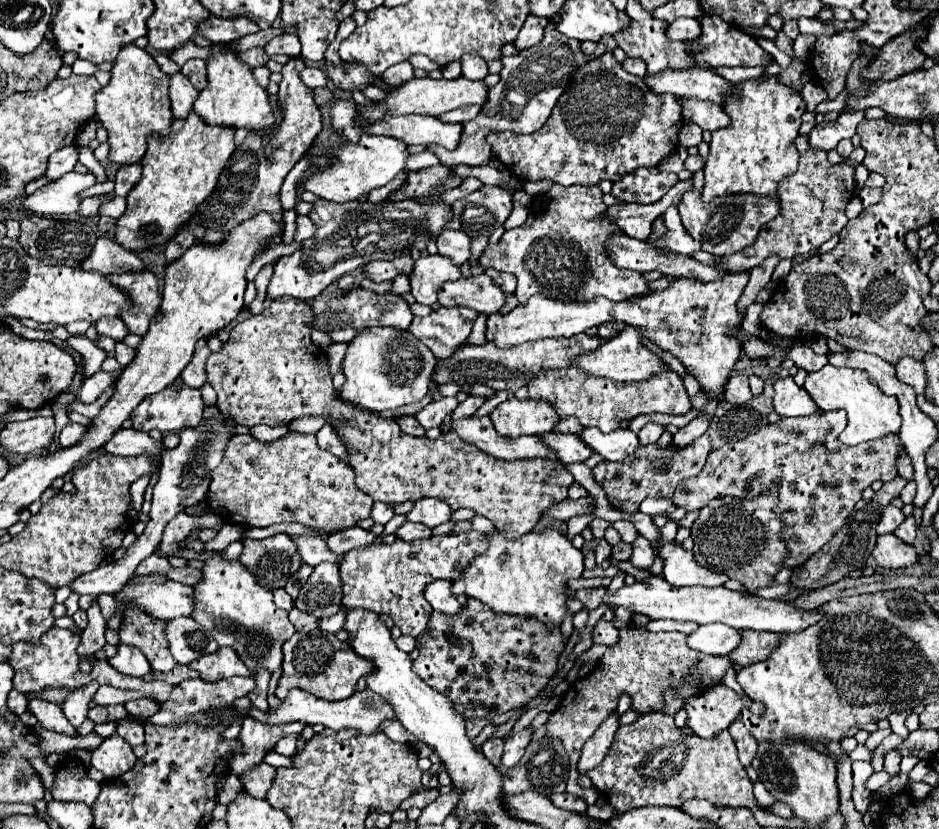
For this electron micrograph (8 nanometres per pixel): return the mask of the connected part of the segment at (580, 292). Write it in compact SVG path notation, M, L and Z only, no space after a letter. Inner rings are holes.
M552 185L552 189L544 195L538 195L534 199L528 219L522 227L514 227L504 231L502 239L494 245L488 245L480 257L480 265L486 269L496 269L496 271L506 271L512 273L518 279L516 287L516 297L520 303L526 303L532 295L544 295L552 297L556 301L592 301L592 297L606 297L610 301L624 301L636 295L646 295L646 279L636 273L636 271L626 271L618 269L608 261L604 241L612 235L618 233L620 229L602 215L606 213L606 205L602 203L602 191L594 187L562 187L562 185Z

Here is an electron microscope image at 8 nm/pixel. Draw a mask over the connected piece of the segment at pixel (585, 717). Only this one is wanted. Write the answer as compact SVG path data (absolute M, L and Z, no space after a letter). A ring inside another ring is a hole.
M632 623L620 629L620 643L608 647L604 657L594 665L594 671L584 677L576 679L560 707L548 719L548 737L560 737L569 757L569 776L566 781L566 792L582 798L588 805L595 804L599 792L595 787L585 790L578 786L579 772L576 771L580 751L584 741L588 741L600 723L616 709L618 697L628 693L632 697L632 709L638 713L650 713L662 709L662 695L666 689L674 689L684 699L694 697L708 689L710 685L720 683L726 669L732 667L732 661L724 657L710 657L704 653L696 653L686 645L684 633L650 633L644 627L634 627Z

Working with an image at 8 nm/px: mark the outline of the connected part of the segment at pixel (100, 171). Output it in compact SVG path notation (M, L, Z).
M78 147L78 153L80 153L80 163L86 165L94 175L98 175L98 183L104 183L104 181L106 181L104 167L94 159L92 149L90 149L90 147Z

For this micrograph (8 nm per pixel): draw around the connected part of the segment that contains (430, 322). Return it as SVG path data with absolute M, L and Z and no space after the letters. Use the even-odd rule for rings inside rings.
M440 307L428 317L414 317L410 333L418 337L438 359L446 359L468 339L476 317L478 313L468 307Z

